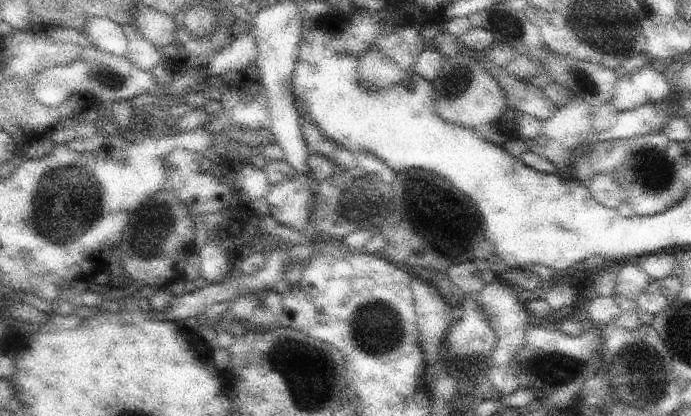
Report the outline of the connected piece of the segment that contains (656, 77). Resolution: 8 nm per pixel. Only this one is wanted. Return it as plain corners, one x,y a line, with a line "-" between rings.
649,62
635,76
623,74
623,78
617,80
611,102
621,112
631,112
645,104
657,106
659,102
665,102
665,98
669,96
671,96
671,82
661,72
651,68

